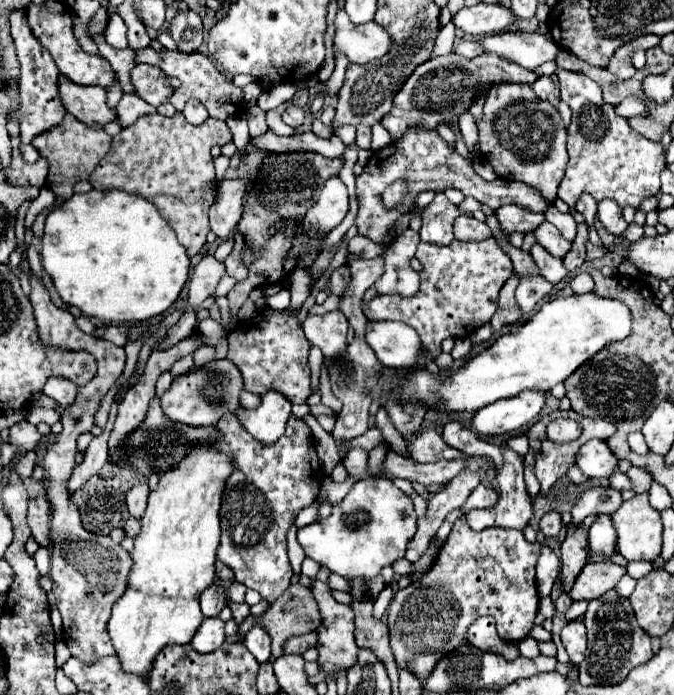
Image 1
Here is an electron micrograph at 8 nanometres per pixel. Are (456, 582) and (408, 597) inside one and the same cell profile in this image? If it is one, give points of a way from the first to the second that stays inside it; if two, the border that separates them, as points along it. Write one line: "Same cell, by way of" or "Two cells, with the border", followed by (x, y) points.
Same cell, by way of (432, 592)

